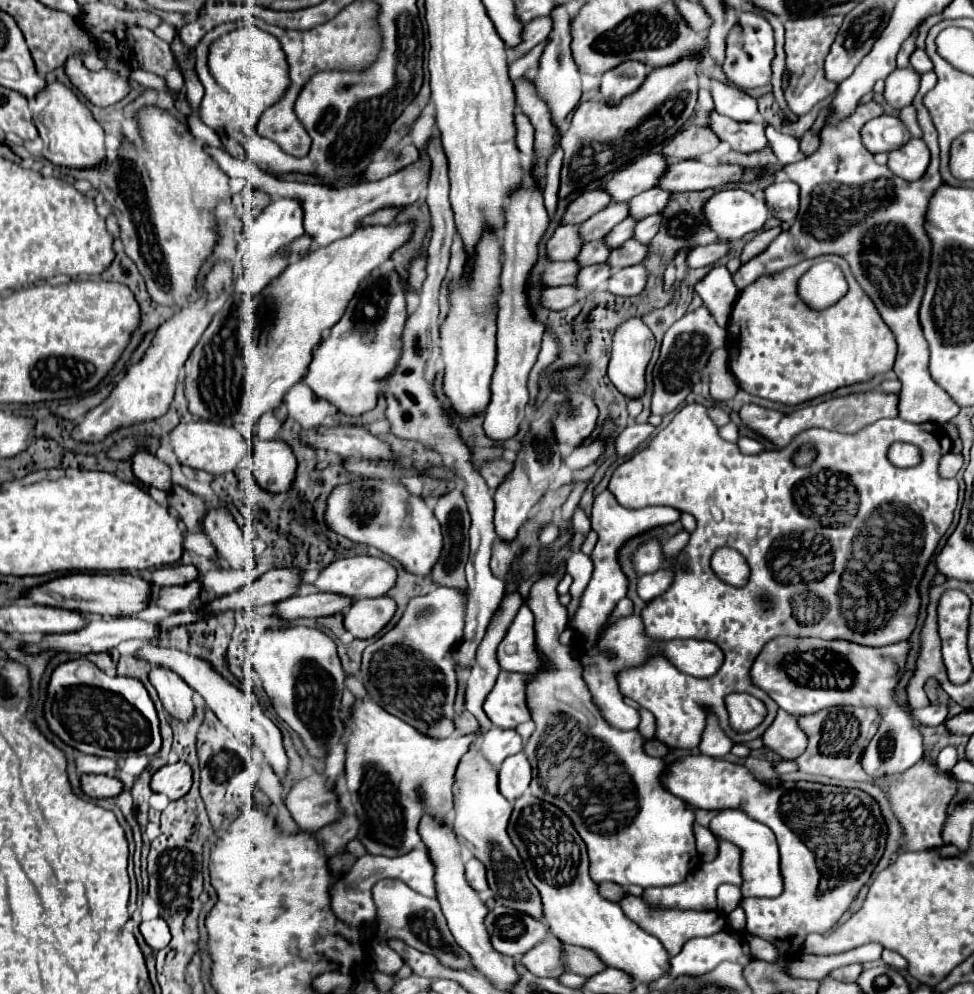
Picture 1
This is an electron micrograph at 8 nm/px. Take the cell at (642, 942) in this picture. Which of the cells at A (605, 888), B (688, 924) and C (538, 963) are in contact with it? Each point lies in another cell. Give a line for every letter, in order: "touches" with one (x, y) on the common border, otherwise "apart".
A: touches (606, 897)
B: touches (644, 929)
C: touches (558, 938)

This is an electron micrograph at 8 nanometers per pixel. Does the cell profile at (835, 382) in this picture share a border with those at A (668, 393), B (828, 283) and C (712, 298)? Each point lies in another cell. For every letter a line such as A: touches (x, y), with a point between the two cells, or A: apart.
A: touches (726, 337)
B: touches (837, 300)
C: touches (732, 309)

